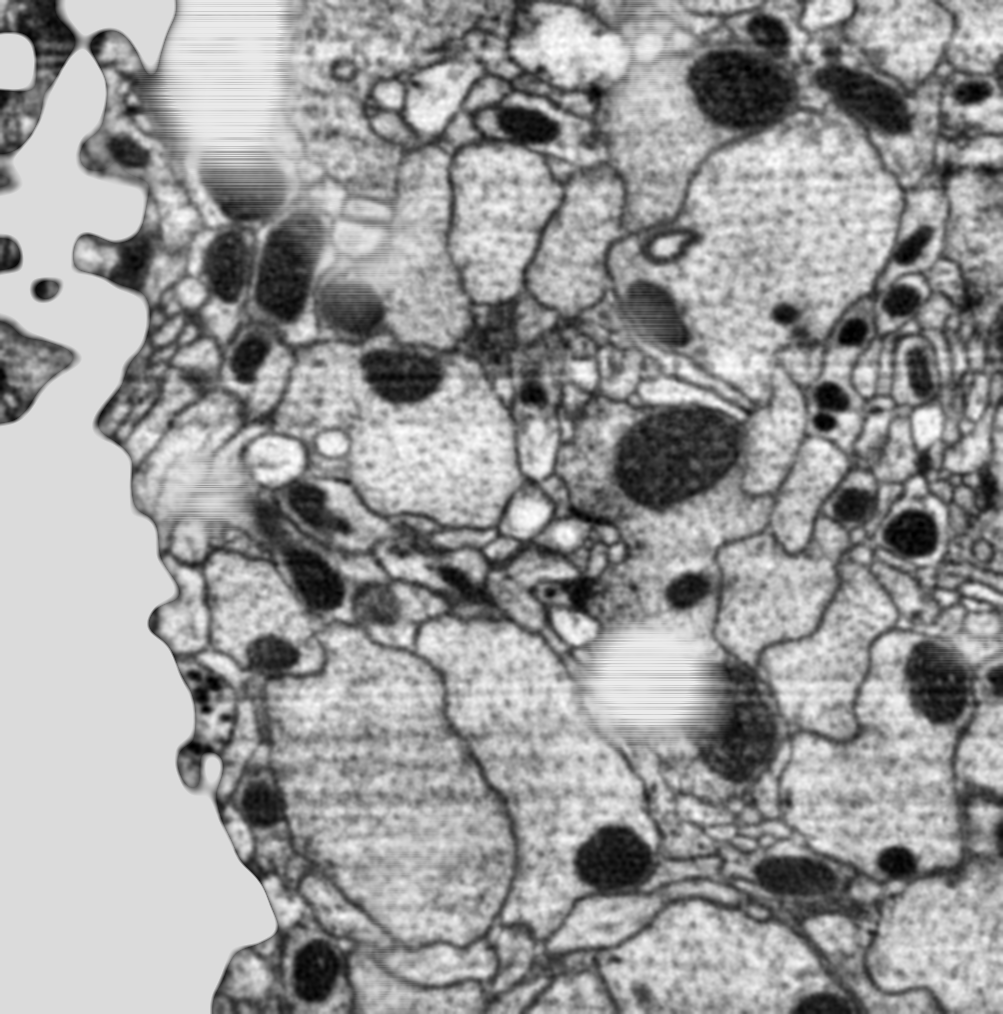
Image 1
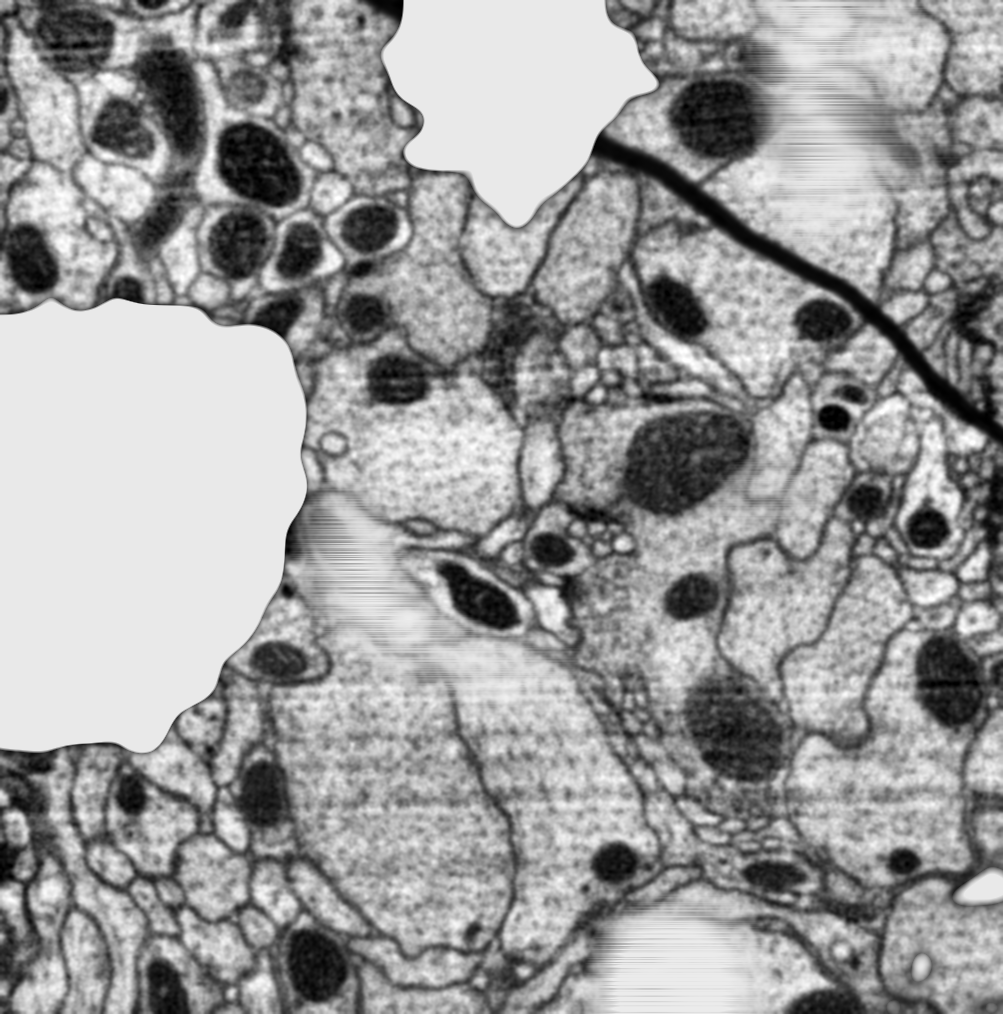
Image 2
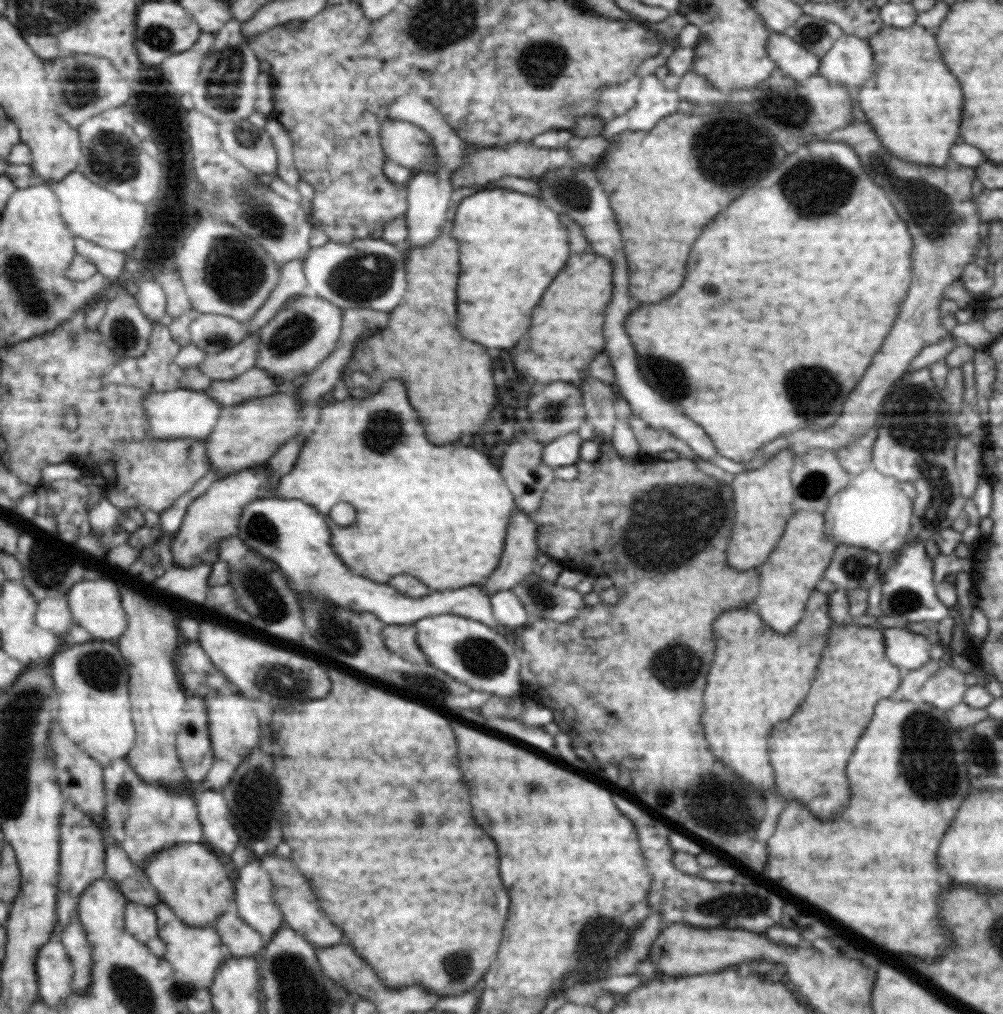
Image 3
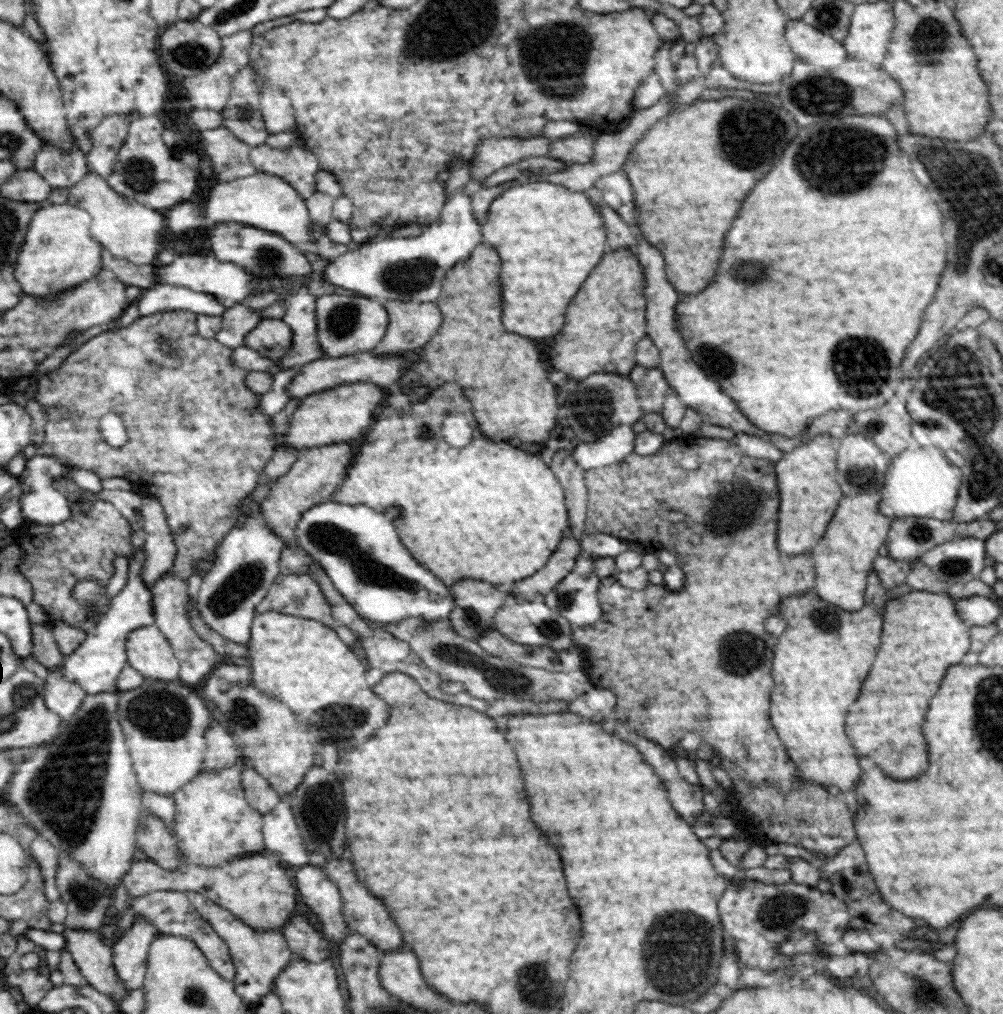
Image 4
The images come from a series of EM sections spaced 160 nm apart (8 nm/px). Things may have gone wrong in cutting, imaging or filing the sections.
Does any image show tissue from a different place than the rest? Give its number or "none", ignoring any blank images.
none

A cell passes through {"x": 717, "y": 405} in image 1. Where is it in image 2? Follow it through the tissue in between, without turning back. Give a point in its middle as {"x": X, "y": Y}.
{"x": 685, "y": 388}

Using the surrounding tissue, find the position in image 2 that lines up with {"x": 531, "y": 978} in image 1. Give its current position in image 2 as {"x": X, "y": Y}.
{"x": 532, "y": 976}

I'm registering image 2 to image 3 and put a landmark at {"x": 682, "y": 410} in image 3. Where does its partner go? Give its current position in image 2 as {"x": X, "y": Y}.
{"x": 698, "y": 352}

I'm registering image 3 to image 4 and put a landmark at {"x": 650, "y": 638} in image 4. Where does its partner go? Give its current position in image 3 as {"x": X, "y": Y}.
{"x": 586, "y": 663}

